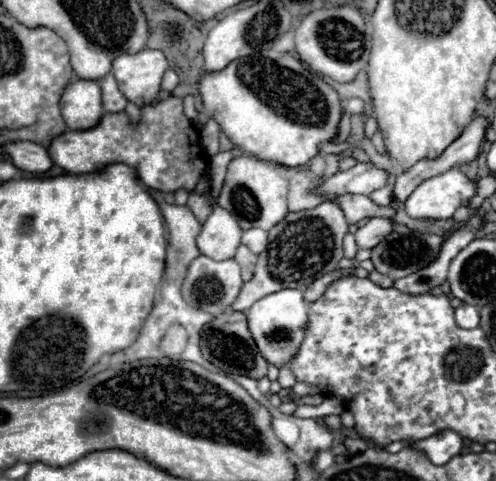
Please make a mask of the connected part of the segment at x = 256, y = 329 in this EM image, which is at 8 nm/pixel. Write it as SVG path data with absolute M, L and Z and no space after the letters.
M284 290L274 292L272 296L264 296L252 308L246 312L248 316L248 328L252 332L252 338L260 350L260 354L276 366L282 366L290 362L290 358L296 354L302 338L304 328L308 322L308 302L304 302L300 290Z

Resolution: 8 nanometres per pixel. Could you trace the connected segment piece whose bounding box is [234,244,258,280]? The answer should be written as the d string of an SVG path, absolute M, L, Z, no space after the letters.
M242 244L242 246L238 246L234 260L236 260L236 262L240 264L240 268L242 268L242 278L244 278L244 280L250 280L252 274L254 274L254 266L256 266L258 256L256 256L254 252L250 252L250 250Z

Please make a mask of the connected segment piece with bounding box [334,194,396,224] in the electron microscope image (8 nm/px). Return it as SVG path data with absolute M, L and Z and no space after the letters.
M348 194L348 196L338 196L334 200L342 206L348 224L358 224L362 218L388 218L388 220L394 220L394 216L396 216L394 206L378 206L368 196Z

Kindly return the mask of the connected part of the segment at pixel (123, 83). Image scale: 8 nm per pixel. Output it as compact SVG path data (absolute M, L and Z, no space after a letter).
M140 50L138 54L122 54L114 60L112 74L122 94L136 106L154 104L160 94L164 72L170 68L160 50Z

